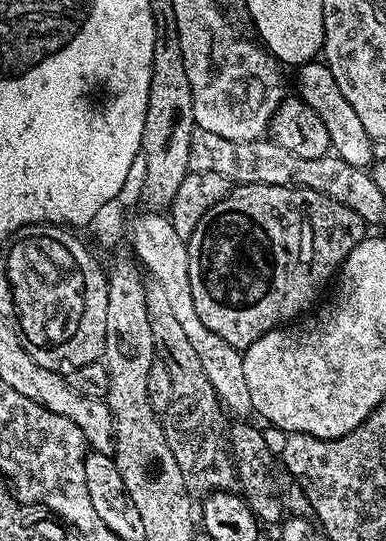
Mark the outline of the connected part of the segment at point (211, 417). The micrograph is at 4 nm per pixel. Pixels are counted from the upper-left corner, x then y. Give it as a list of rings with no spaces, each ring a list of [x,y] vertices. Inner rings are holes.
[[[149,281],[146,286],[146,312],[150,312],[150,326],[154,332],[159,361],[170,368],[170,381],[174,384],[174,396],[162,412],[162,421],[166,444],[170,444],[174,460],[178,460],[178,469],[182,471],[182,480],[188,493],[207,496],[231,491],[238,479],[226,426],[224,430],[226,411],[206,376],[206,368],[202,368],[202,360],[198,360],[198,352],[194,352],[186,331],[174,317],[166,292],[162,292],[162,288],[154,281]]]

